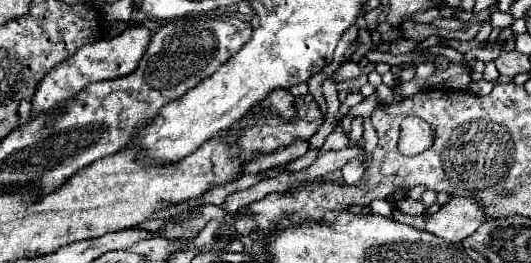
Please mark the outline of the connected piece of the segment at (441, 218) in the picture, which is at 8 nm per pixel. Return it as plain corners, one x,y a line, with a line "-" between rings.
452,197
450,203
440,207
440,211
436,215
426,217
426,231
448,243
464,241
480,225
482,225
480,207
476,207
476,203
472,203
472,199

